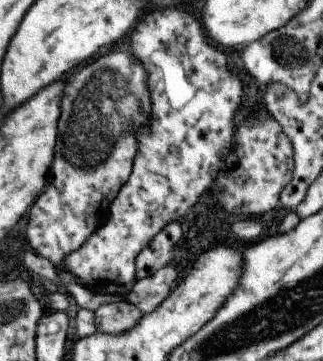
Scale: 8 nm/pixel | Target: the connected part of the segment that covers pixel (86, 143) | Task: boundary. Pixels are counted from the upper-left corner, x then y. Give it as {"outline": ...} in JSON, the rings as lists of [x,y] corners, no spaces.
{"outline":[[[108,53],[106,57],[86,63],[64,83],[60,117],[56,123],[54,159],[50,167],[52,179],[32,203],[28,211],[28,225],[24,229],[31,251],[52,263],[55,270],[53,279],[60,279],[64,285],[73,283],[75,277],[64,265],[66,255],[78,249],[98,227],[106,223],[110,202],[127,182],[132,169],[132,159],[136,155],[136,131],[150,119],[148,93],[146,71],[126,53]]]}

